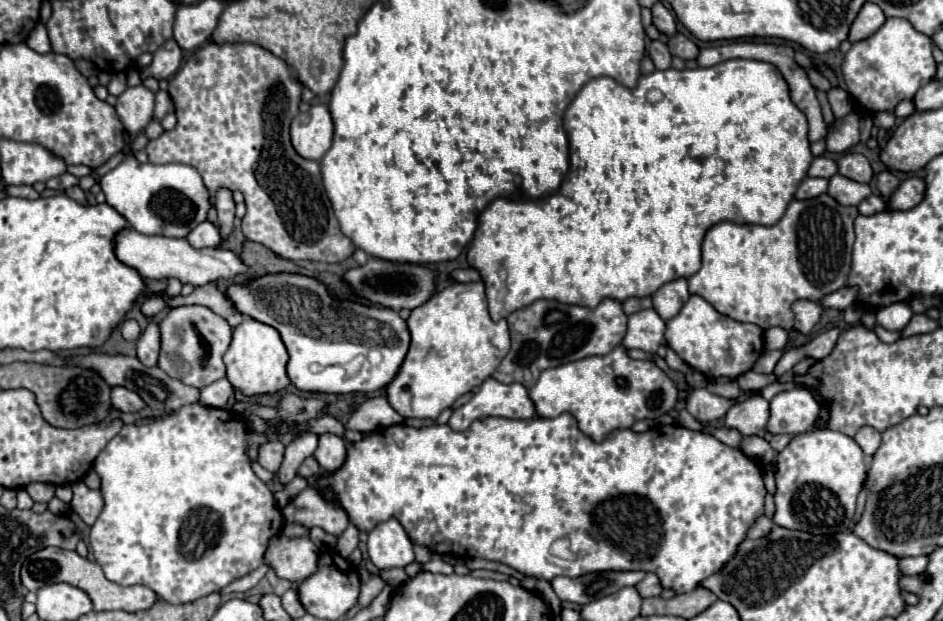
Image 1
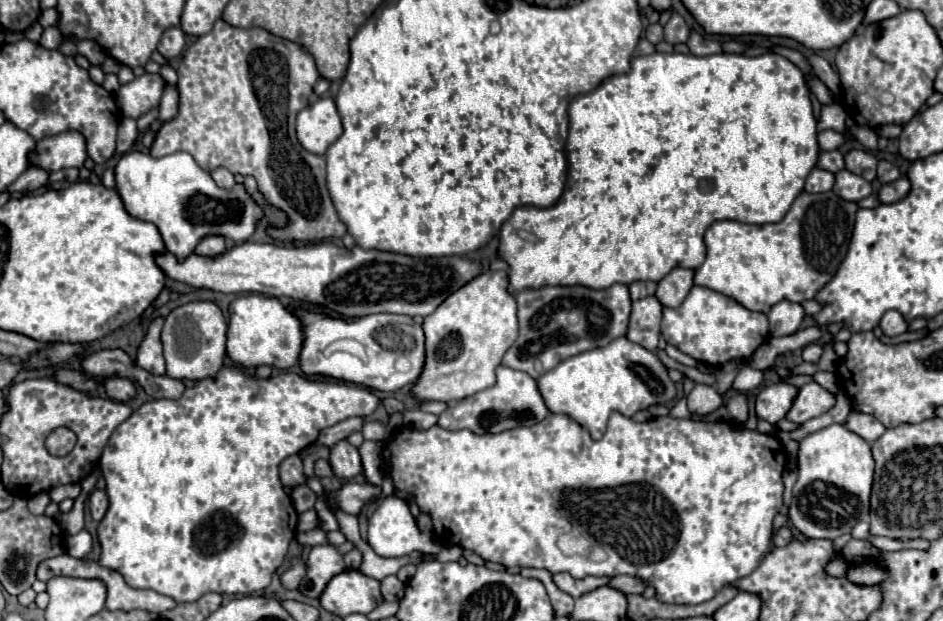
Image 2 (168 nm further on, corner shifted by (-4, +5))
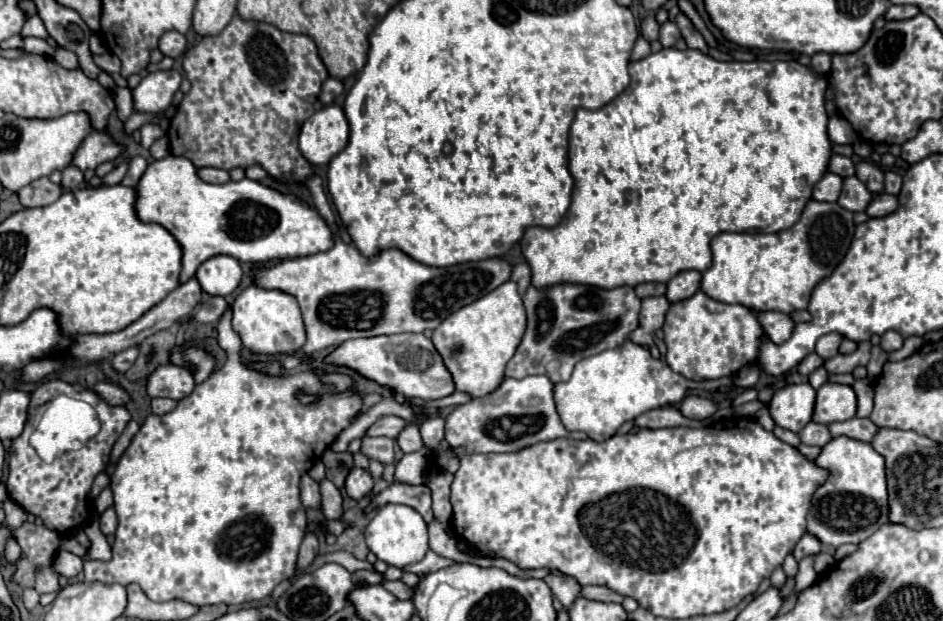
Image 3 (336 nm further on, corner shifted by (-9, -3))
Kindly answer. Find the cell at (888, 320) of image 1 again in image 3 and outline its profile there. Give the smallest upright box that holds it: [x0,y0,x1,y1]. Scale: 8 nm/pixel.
[882,331,902,351]

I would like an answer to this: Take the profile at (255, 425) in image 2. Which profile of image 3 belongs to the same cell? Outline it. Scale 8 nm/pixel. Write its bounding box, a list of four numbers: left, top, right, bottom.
[84,309,362,605]

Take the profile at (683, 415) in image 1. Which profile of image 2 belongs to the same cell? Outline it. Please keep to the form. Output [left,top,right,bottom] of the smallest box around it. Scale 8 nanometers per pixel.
[627,297,663,351]

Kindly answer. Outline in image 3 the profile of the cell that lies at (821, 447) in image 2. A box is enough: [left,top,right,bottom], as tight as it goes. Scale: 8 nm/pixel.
[808,437,888,547]

